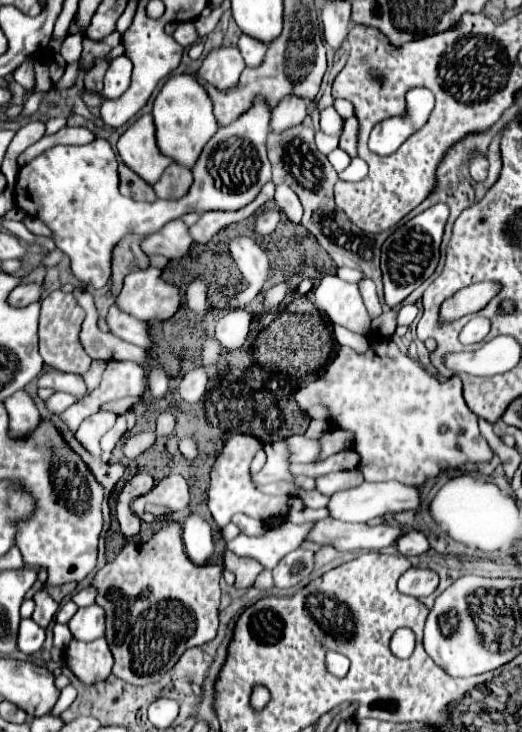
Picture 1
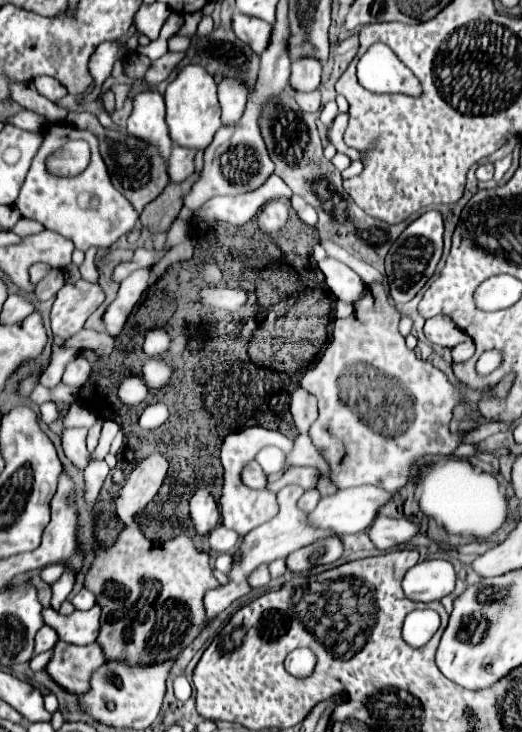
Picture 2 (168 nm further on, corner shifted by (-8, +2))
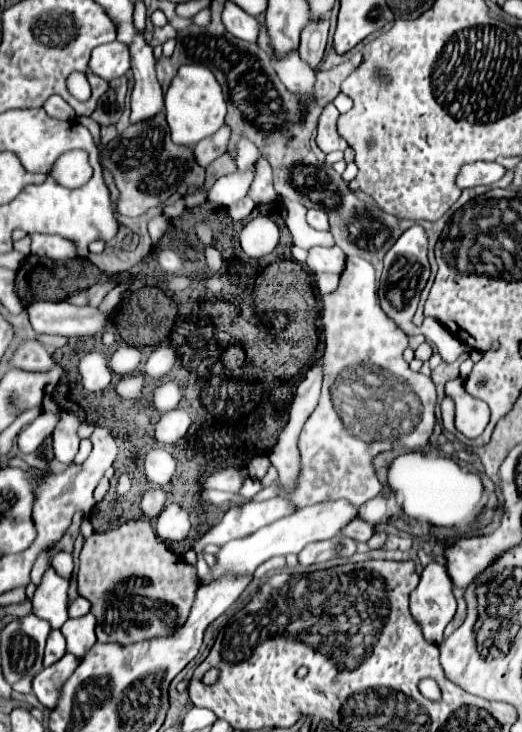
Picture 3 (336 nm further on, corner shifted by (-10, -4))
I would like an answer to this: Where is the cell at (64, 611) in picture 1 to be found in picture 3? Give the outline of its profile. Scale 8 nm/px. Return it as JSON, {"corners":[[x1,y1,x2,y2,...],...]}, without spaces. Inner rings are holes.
{"corners":[[50,566,42,578,40,588,34,592,32,614,50,622,52,628,60,628,68,620,66,590,68,590,68,580]]}

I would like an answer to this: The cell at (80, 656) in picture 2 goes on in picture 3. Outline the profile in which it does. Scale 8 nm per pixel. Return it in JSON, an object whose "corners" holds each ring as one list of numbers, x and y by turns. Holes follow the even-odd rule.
{"corners":[[66,654,54,666,44,668,32,680,32,690,44,708,52,710,56,706,56,694,60,694,60,686,64,684,64,678,68,678,68,674,72,674,72,670,76,668,76,662,80,662,76,656]]}

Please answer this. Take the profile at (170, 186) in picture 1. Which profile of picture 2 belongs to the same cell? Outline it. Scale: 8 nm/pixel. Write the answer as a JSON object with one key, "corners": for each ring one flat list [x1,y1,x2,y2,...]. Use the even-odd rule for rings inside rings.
{"corners":[[176,146,170,160,168,160,168,176,170,176,170,182,184,182,188,176,194,174,194,150,190,148,180,148]]}

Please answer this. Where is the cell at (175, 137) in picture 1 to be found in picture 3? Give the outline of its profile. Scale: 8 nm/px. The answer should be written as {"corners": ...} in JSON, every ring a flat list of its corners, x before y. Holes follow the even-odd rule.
{"corners":[[196,64,180,66,178,74,170,82,170,88,166,90,164,106,166,106,166,120,172,132,172,142,184,146,196,146,196,142,212,136,224,124,226,116,226,102,218,80,206,66]]}

